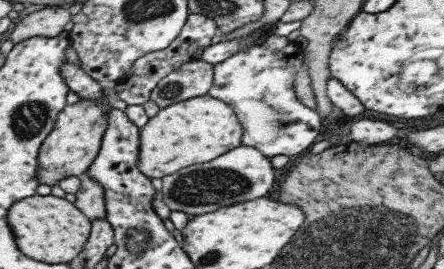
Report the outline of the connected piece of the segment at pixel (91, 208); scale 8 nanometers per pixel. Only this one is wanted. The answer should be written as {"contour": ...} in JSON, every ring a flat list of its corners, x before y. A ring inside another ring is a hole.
{"contour":[[84,175,78,176,80,184,75,192,74,207,82,212,90,222,103,218,105,216,104,193,102,193,102,185,90,177]]}

